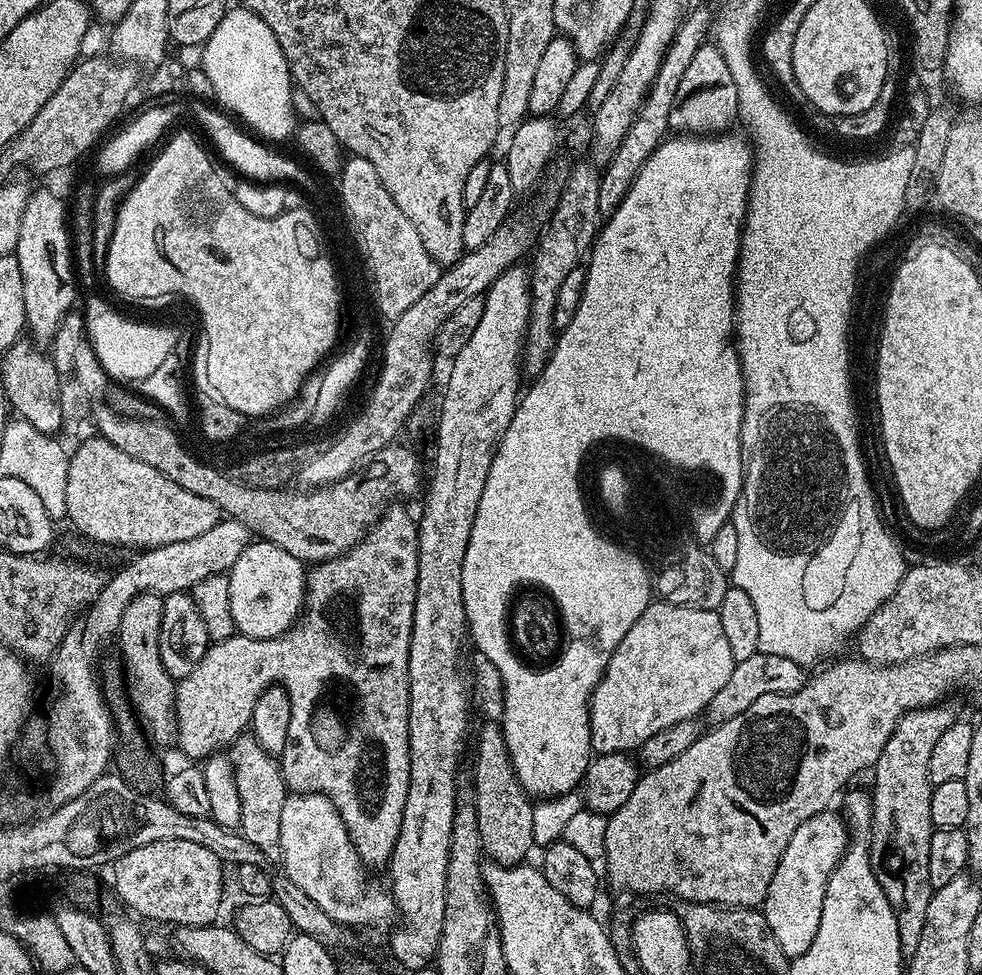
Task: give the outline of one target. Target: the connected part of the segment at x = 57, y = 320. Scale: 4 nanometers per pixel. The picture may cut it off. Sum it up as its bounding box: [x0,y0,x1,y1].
[15,191,76,342]

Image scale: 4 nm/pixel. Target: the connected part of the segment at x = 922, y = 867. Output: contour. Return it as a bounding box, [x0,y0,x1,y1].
[868,702,958,954]

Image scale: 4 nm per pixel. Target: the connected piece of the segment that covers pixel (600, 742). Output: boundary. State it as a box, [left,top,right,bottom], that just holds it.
[588,602,736,754]

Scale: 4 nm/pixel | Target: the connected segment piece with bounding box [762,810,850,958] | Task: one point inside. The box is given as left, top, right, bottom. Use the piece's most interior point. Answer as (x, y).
(793, 906)

